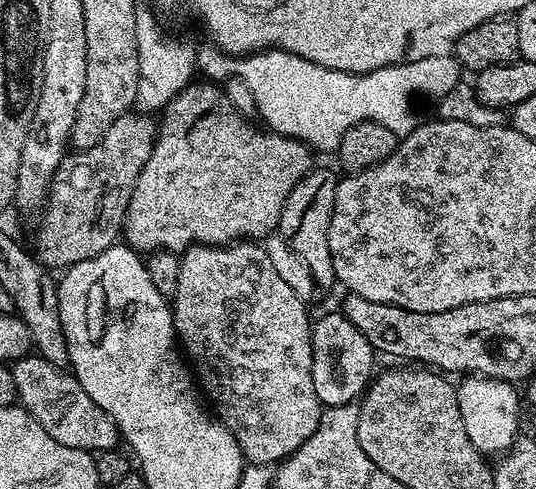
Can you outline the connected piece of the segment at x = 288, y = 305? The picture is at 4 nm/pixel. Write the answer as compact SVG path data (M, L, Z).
M239 240L228 246L191 246L181 255L181 260L180 285L176 288L176 296L172 299L174 332L185 357L192 363L193 373L201 389L205 393L206 390L210 393L218 421L225 424L228 432L232 432L236 444L242 449L243 459L247 463L269 467L270 462L274 462L273 464L285 462L291 454L296 453L302 447L304 440L308 440L308 436L312 436L312 432L316 432L324 409L322 402L316 396L316 384L312 380L312 336L310 335L312 314L306 311L309 310L307 303L302 302L300 296L292 292L292 288L288 288L288 283L278 275L275 266L272 265L272 260L268 260L265 245L257 241Z

